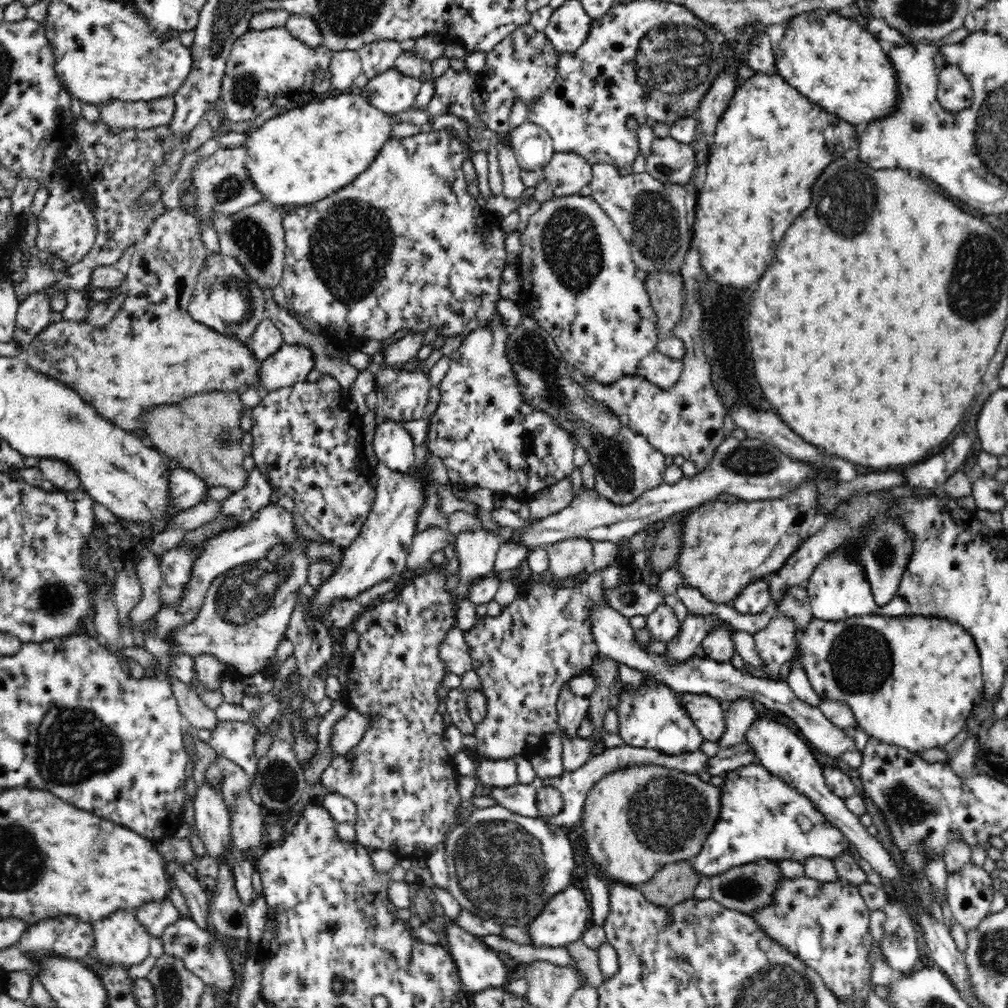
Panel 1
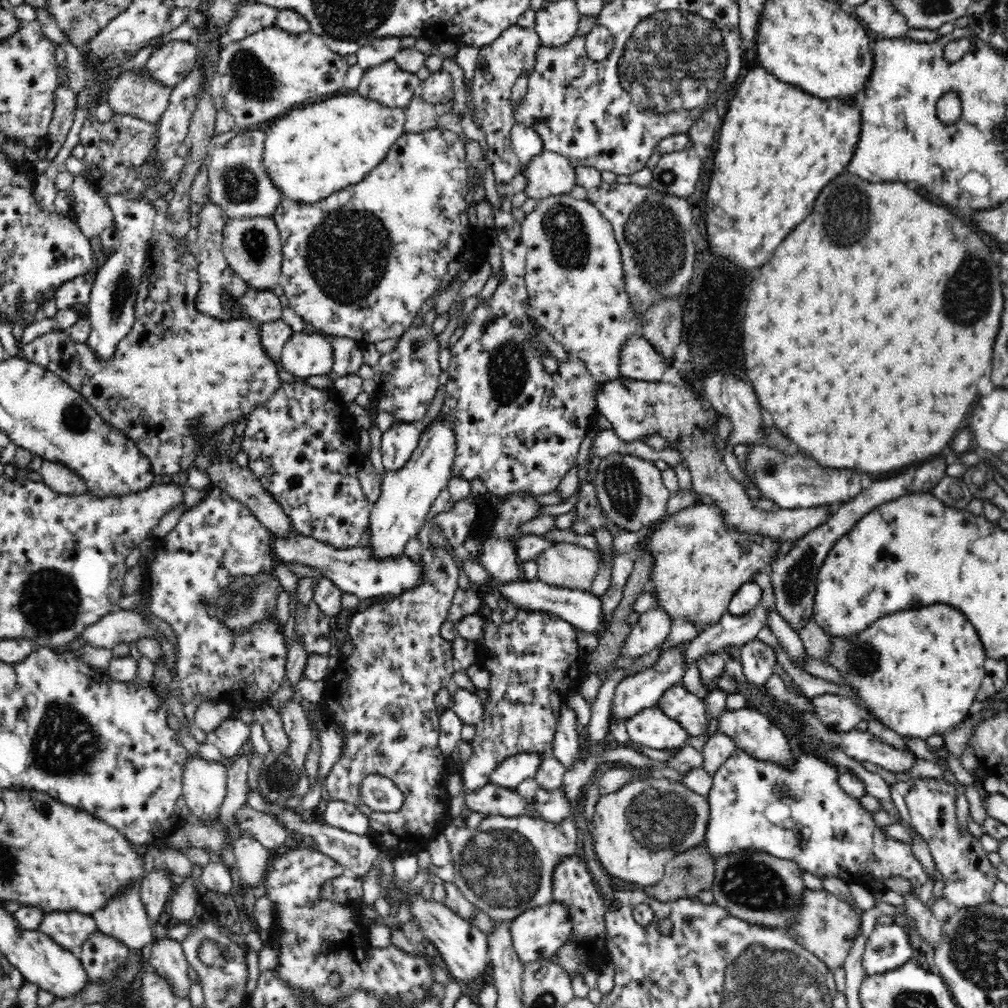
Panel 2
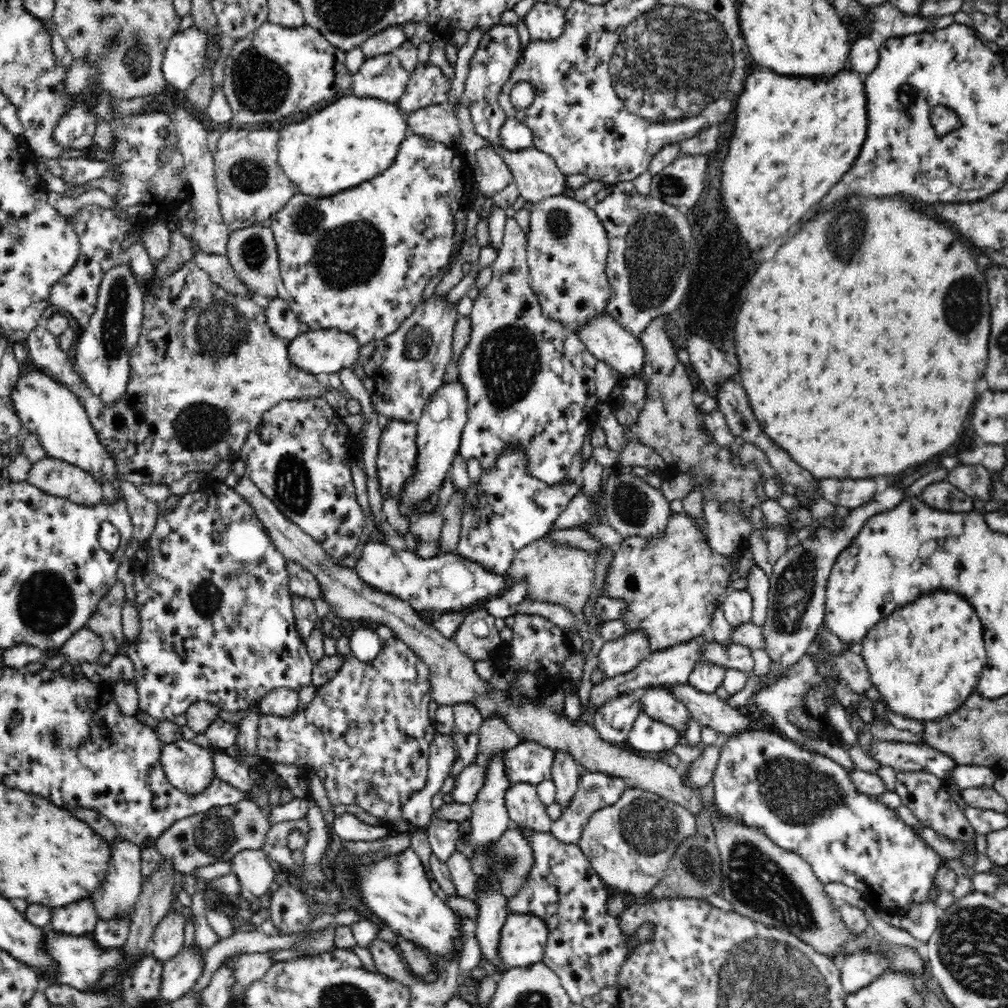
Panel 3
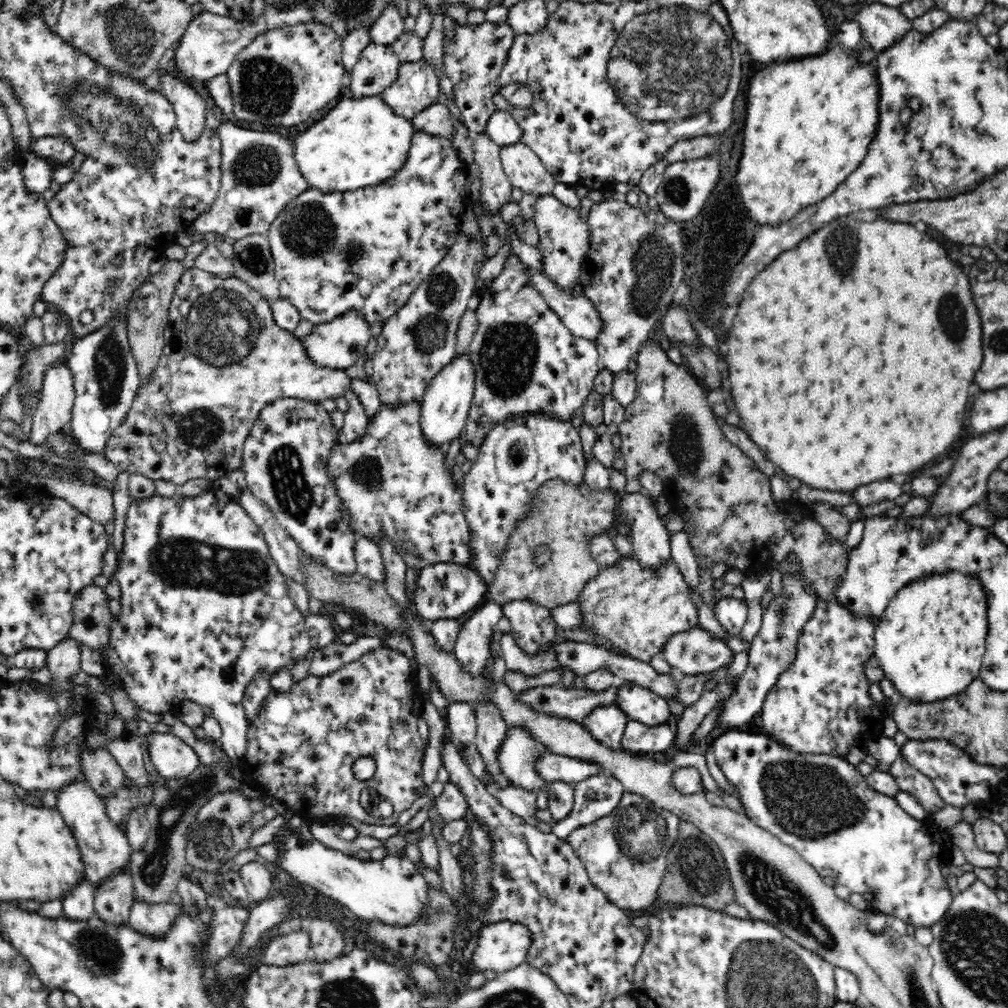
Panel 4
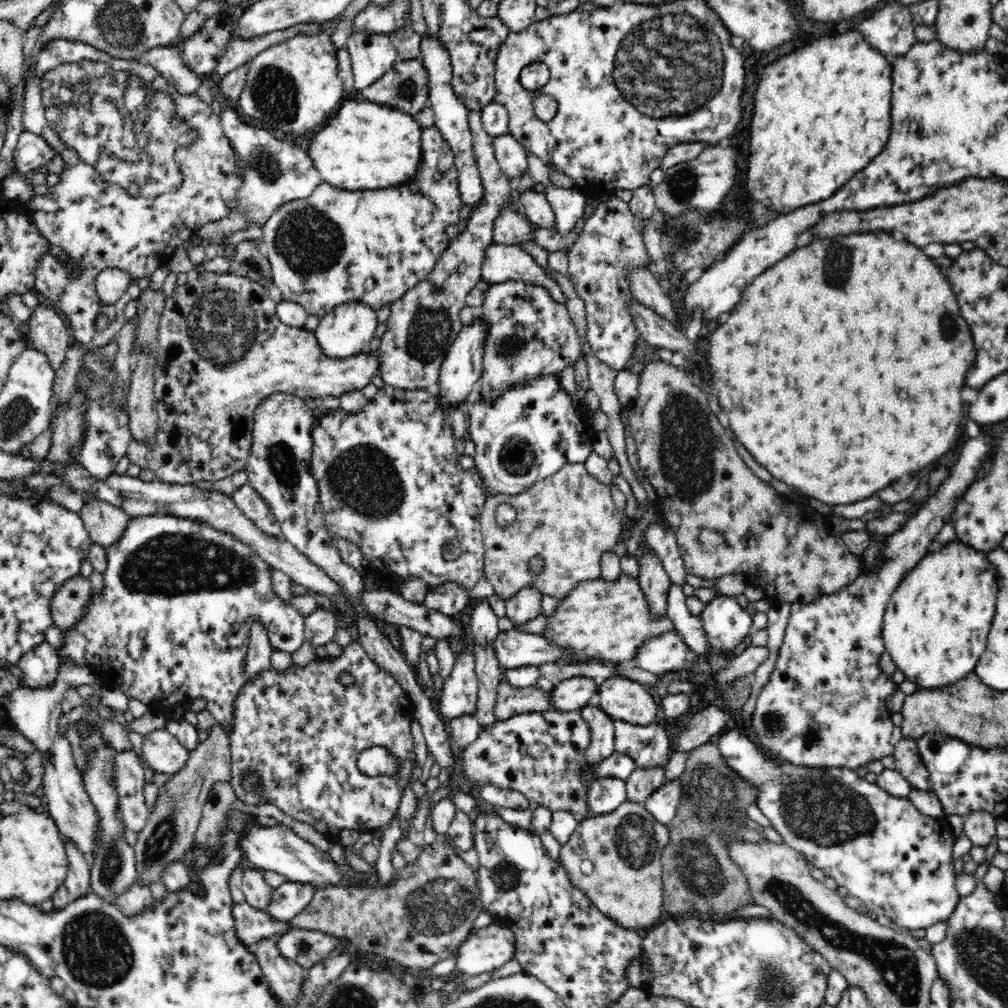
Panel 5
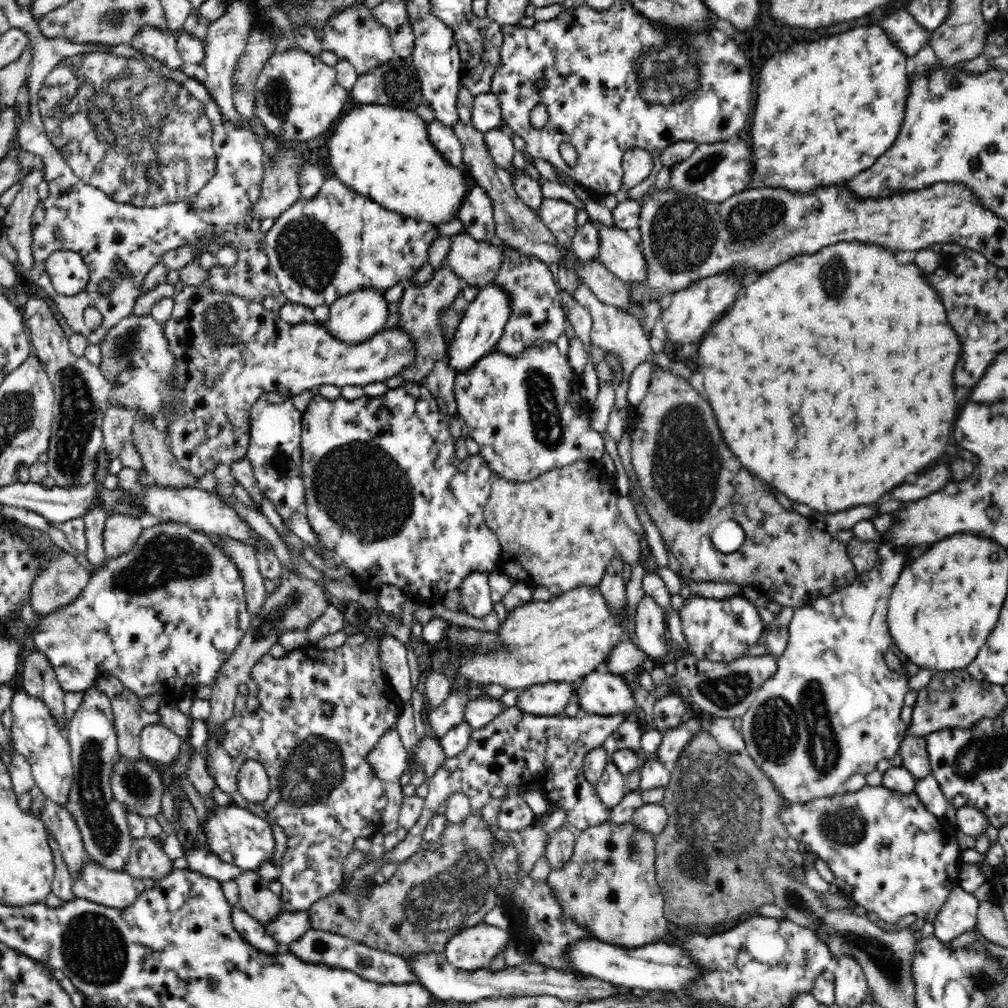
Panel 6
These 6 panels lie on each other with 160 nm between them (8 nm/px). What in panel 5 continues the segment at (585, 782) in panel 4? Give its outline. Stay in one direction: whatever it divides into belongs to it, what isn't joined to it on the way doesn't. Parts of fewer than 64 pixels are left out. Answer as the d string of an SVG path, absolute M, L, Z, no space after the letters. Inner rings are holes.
M597 777L587 786L586 806L590 817L614 812L627 798L626 781Z

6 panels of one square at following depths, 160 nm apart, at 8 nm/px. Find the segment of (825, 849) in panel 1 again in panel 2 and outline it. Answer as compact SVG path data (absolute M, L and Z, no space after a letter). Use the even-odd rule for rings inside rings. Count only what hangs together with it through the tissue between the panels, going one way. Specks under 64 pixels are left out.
M737 747L734 751L734 754L727 758L724 761L724 764L720 765L718 770L714 771L713 776L713 784L709 791L709 823L707 826L707 832L705 834L705 843L707 852L715 862L719 862L722 858L726 856L730 856L730 854L738 854L738 852L764 852L766 854L770 854L775 856L776 858L784 859L784 860L791 860L795 862L800 869L804 869L818 877L821 878L822 875L838 875L838 877L842 877L844 881L850 884L860 883L861 885L866 885L873 889L873 892L880 892L880 890L885 889L885 881L888 878L893 876L900 876L902 878L906 878L906 880L910 880L912 886L919 889L924 883L928 880L928 875L922 864L914 857L911 851L911 845L908 843L902 843L899 840L895 840L893 838L888 838L884 835L882 831L882 827L876 825L872 813L866 812L858 802L856 798L850 798L847 794L841 791L841 788L838 786L836 782L836 777L838 772L841 769L837 768L834 765L830 765L825 761L820 760L818 757L806 754L804 752L800 752L798 754L798 764L789 770L789 768L780 768L771 762L764 762L763 760L756 760L752 758L744 749ZM795 824L801 824L808 826L809 833L807 833L804 839L798 838L794 833L794 826Z

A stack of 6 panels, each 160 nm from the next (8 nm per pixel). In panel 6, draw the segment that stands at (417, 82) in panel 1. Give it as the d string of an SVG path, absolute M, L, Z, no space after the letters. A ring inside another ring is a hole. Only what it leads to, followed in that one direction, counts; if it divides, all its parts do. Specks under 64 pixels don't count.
M356 2L348 8L344 8L342 12L330 16L330 20L326 22L326 26L320 32L311 26L302 26L302 28L294 30L294 36L300 47L314 55L318 55L324 50L332 51L340 60L346 59L352 63L358 76L366 75L366 72L374 70L376 66L386 64L395 58L391 33L388 28L371 18L371 9L362 2Z

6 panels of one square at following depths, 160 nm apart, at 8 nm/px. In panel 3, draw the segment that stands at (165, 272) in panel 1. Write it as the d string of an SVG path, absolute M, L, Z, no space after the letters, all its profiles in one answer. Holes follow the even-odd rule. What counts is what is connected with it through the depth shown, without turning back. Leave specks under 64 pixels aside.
M193 261L180 265L175 271L166 273L161 277L156 277L155 268L152 276L142 284L144 289L145 302L143 304L144 320L139 337L135 347L129 350L130 365L129 375L127 376L126 388L121 395L109 405L102 403L100 395L96 395L90 390L90 385L84 381L84 377L76 369L75 354L71 350L62 349L58 343L58 337L50 333L44 324L38 325L30 330L29 335L25 338L26 348L28 348L28 361L33 367L45 370L54 376L63 385L66 385L84 405L94 429L98 431L98 437L102 439L104 447L108 447L110 455L118 461L118 467L125 478L137 487L140 484L165 484L169 485L174 480L180 480L188 472L196 472L199 476L209 474L209 472L222 460L228 456L237 457L243 442L246 440L247 432L250 432L260 422L262 415L272 408L278 401L293 399L294 397L313 397L314 395L322 396L329 386L321 385L314 375L299 370L290 363L288 359L287 344L272 334L266 324L266 317L263 313L264 307L257 301L250 300L245 296L236 296L228 294L220 285L214 283L208 273L197 268Z

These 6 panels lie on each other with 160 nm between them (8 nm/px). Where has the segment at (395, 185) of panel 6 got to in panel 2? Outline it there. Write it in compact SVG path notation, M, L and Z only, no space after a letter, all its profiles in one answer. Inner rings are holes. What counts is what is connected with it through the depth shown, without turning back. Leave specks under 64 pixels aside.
M358 94L336 96L292 110L263 128L266 138L262 166L267 172L267 178L284 199L306 204L324 200L326 196L342 190L344 186L356 184L370 169L384 160L393 142L404 133L406 110L407 108L384 107L375 103L375 100L364 99Z

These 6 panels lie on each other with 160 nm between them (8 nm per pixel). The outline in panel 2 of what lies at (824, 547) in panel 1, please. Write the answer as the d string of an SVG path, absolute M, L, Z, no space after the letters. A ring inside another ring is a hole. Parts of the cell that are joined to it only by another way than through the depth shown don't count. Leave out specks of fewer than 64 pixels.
M764 572L755 576L755 584L758 584L762 590L762 598L758 605L741 615L733 616L730 612L726 613L724 616L712 624L712 626L707 626L707 628L701 633L699 638L687 642L686 645L686 666L696 662L704 653L720 653L721 648L728 646L730 644L744 645L750 640L754 640L758 637L759 632L768 623L770 612L776 612L776 598L775 598L775 587L773 584L773 576L768 576Z

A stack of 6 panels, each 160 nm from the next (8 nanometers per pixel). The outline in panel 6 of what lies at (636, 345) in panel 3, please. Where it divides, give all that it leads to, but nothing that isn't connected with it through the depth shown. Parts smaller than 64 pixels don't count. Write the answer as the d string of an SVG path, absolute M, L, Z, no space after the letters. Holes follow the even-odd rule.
M460 232L451 237L450 250L445 258L454 271L458 271L470 286L484 287L491 283L495 278L502 264L504 264L504 251L498 242L486 243L486 241L476 241L474 237L466 232Z

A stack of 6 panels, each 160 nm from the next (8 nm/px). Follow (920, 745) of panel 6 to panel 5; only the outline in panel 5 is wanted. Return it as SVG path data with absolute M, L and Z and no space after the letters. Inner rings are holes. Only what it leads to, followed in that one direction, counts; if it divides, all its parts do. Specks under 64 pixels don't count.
M902 738L894 747L895 771L899 772L913 789L928 792L931 790L929 772L920 760L914 740Z

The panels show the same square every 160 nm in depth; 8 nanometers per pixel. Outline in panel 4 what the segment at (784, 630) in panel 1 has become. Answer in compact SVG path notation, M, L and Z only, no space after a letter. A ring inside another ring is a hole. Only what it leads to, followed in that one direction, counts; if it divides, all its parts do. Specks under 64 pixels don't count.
M701 625L674 636L662 653L670 666L679 668L685 675L720 670L735 658L734 649Z

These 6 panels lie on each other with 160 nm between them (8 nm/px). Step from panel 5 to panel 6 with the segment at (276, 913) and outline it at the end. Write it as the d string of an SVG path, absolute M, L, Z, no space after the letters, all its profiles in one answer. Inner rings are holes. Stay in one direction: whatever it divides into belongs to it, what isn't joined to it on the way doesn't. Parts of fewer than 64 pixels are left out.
M361 633L348 637L343 645L334 650L321 650L316 646L307 645L305 648L288 651L284 658L274 658L269 654L262 655L260 660L253 666L251 676L254 682L256 682L256 686L258 686L258 692L256 692L256 694L258 701L260 701L260 706L258 706L258 708L250 708L250 706L248 706L248 700L252 698L248 686L246 683L239 684L238 694L236 694L236 700L234 702L234 712L230 720L226 722L226 728L224 728L222 736L213 736L211 730L207 728L208 739L207 745L205 746L205 748L207 748L205 754L207 755L205 757L208 763L208 769L210 769L210 773L216 777L219 788L230 796L234 804L266 819L266 821L270 823L270 826L278 824L284 829L287 837L287 847L282 858L282 864L280 864L282 873L280 874L280 878L278 878L282 883L282 897L279 898L279 908L282 908L284 912L304 912L317 900L325 897L334 889L341 887L343 882L343 856L349 851L350 847L352 847L355 839L358 838L358 836L371 839L374 834L380 831L388 799L383 782L375 775L375 772L372 772L365 758L368 751L374 748L376 743L382 738L382 735L397 726L398 718L405 712L407 702L398 696L397 690L395 690L394 687L392 687L392 683L390 683L390 679L388 679L384 671L382 671L376 646L366 640L366 637ZM330 704L332 705L331 716L324 712L324 706L330 706ZM245 760L257 760L264 765L268 773L271 786L270 796L268 796L268 800L264 800L262 803L246 801L245 798L237 792L235 776L237 775L240 765Z

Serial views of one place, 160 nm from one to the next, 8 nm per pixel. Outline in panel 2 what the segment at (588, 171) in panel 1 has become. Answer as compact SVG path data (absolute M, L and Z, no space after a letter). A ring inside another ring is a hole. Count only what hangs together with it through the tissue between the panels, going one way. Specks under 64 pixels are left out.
M543 151L522 169L528 197L540 199L565 195L576 186L576 166L556 152Z

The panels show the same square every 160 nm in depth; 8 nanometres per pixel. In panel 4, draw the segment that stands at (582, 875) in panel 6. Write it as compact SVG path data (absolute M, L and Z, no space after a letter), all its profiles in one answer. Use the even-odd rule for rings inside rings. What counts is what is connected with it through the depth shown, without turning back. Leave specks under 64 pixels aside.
M624 791L618 806L610 814L577 828L566 841L584 863L590 881L618 907L637 912L647 909L657 898L659 884L667 871L667 856L676 843L681 821L678 815L659 807L654 801L635 792Z

